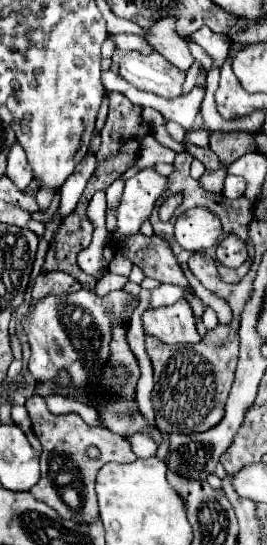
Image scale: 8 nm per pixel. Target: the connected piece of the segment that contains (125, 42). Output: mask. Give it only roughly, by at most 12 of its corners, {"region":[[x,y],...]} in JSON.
{"region":[[117,34],[111,38],[119,50],[151,54],[153,46],[137,34]]}

